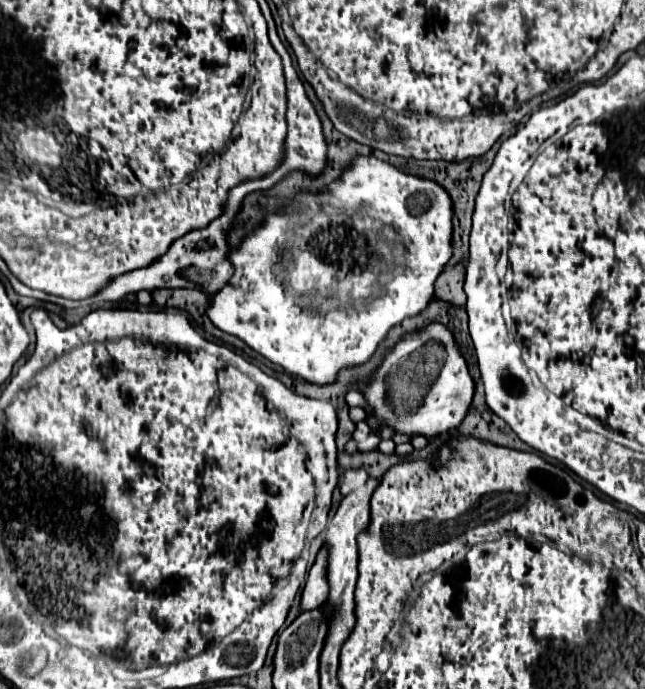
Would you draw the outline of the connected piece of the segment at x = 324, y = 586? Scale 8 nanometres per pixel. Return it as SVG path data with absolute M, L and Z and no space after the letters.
M323 545L317 559L315 559L315 563L313 563L313 567L311 567L311 571L309 571L307 583L305 583L305 589L303 589L303 595L301 595L301 611L317 609L329 597L327 555L329 555L329 547Z

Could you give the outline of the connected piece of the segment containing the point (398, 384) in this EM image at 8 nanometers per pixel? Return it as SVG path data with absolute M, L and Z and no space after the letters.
M431 323L417 333L405 335L387 353L385 361L369 381L369 387L363 387L361 393L373 407L373 415L381 419L381 425L391 425L395 433L407 433L411 437L415 435L435 437L439 433L457 429L457 425L465 419L465 411L469 409L469 403L473 399L473 379L449 329L443 327L441 323Z

